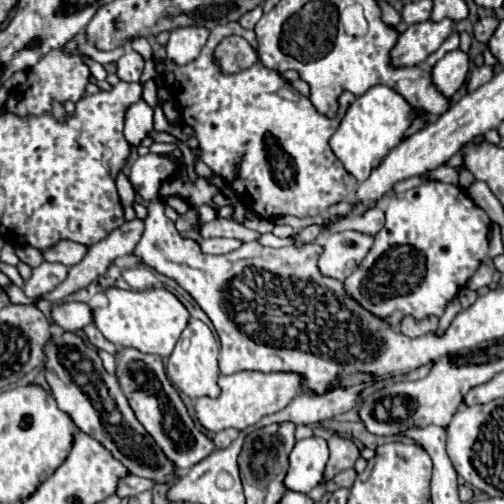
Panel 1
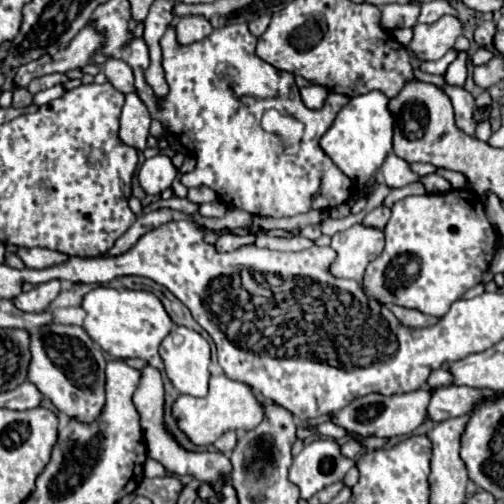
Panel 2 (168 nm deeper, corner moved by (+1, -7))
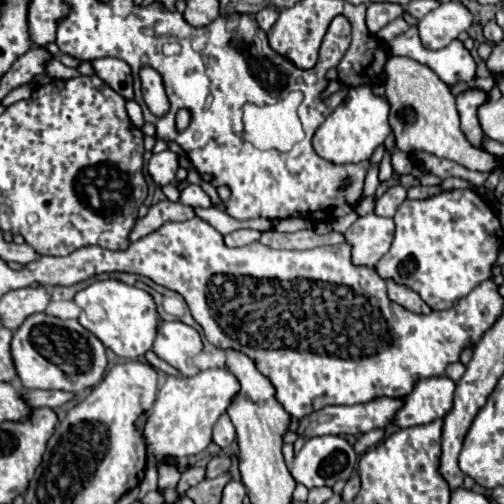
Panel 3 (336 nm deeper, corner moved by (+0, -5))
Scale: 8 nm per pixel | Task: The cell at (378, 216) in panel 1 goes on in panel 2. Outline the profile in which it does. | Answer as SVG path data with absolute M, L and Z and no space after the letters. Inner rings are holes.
M379 206L379 208L371 210L371 212L365 216L363 224L373 226L373 228L385 228L385 224L389 222L389 216L391 216L391 208L387 208L387 206Z

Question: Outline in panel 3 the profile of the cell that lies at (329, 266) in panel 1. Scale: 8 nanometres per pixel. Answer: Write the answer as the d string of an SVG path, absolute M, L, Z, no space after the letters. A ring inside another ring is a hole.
M376 214L360 216L346 232L346 242L352 246L354 266L376 266L376 262L388 252L394 238L392 218L380 218Z

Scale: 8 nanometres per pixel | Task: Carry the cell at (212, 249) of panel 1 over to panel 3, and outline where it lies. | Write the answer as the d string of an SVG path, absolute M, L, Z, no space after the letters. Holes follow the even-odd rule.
M236 230L236 232L224 236L226 246L232 246L232 248L252 244L252 242L256 242L256 240L260 240L260 232L256 232L256 230Z

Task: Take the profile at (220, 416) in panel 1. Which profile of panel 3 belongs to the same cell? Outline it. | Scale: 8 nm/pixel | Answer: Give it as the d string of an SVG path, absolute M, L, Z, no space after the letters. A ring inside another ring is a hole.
M204 370L194 378L168 376L164 386L158 390L152 414L144 426L144 440L148 448L148 464L152 466L160 458L168 456L192 456L202 452L212 442L212 426L220 414L228 410L232 398L238 394L240 384L228 370Z

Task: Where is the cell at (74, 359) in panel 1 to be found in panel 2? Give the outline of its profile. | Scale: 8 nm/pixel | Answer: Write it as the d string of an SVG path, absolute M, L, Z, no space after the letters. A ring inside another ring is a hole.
M45 324L29 332L31 362L27 380L33 382L61 412L75 420L95 420L105 400L105 358L81 326Z

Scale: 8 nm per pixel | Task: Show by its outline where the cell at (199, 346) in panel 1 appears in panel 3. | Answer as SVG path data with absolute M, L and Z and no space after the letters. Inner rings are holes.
M162 322L152 350L158 358L178 368L184 378L198 374L200 368L194 364L194 356L202 352L202 338L198 330L182 322Z

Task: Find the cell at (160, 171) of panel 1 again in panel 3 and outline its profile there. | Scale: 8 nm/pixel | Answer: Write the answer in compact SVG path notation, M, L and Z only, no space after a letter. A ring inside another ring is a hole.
M170 150L152 154L152 158L148 162L148 172L158 186L172 184L176 180L176 170L178 170L178 156Z

